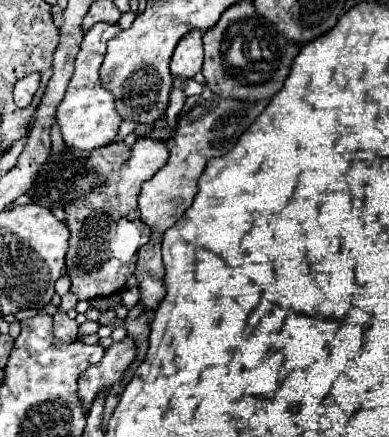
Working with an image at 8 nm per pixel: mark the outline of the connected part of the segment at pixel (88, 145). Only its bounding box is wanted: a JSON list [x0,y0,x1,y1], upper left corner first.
[57,23,121,149]

